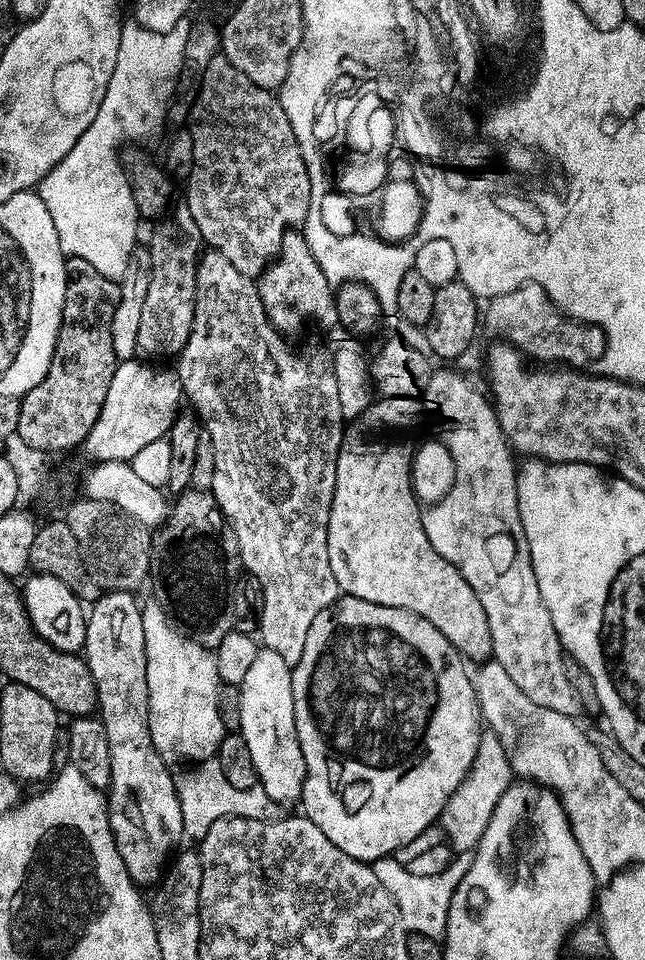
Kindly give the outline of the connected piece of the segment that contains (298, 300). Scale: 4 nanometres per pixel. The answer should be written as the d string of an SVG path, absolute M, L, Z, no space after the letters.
M289 230L284 235L280 253L260 273L258 287L264 313L273 328L285 337L292 338L295 332L302 331L304 324L310 323L311 320L324 328L335 329L339 325L334 286L326 278L326 274L322 274L303 231Z

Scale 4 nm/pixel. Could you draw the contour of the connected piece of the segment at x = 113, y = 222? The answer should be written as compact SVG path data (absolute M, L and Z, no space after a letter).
M191 19L180 20L169 32L151 32L135 22L125 23L120 30L118 46L118 62L114 65L114 74L110 74L110 86L106 86L106 94L98 106L98 114L94 122L78 138L74 150L46 174L38 185L38 195L46 202L46 210L50 210L50 218L54 218L54 230L58 230L58 242L65 257L77 256L86 258L98 274L106 274L106 278L121 281L126 272L127 260L138 247L136 227L142 223L139 210L136 209L132 181L123 163L119 164L120 147L123 144L140 144L160 132L167 121L167 106L175 94L175 84L183 66L186 54L188 35L193 30Z

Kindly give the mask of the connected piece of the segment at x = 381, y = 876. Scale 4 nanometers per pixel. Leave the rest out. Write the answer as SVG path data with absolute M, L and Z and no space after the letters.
M457 852L453 855L448 868L441 873L431 875L413 875L406 864L398 862L392 856L384 856L381 860L371 861L374 874L378 874L378 882L390 890L390 898L400 911L400 921L408 932L426 934L426 938L443 941L446 930L446 914L450 914L450 898L454 898L454 890L458 890L458 882L466 878L466 870L470 870L472 852Z

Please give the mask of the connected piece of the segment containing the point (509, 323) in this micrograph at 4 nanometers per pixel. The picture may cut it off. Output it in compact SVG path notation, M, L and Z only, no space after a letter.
M524 284L521 288L493 295L488 302L488 309L482 312L483 327L485 324L496 338L513 344L533 361L536 359L536 362L548 366L571 366L576 370L584 370L587 364L595 365L600 361L606 350L604 331L573 320L561 312L558 305L549 298L548 292L542 290L542 286Z

